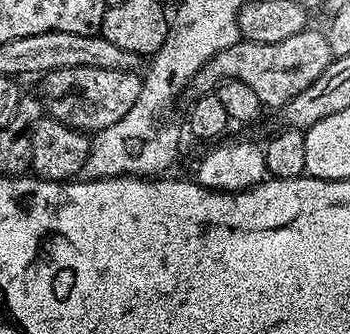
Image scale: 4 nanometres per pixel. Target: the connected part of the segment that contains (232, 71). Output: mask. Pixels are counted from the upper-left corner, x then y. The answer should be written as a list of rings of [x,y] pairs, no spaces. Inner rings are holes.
[[[307,29],[296,33],[296,37],[288,37],[285,41],[272,41],[261,43],[260,41],[248,41],[242,39],[239,42],[228,45],[228,49],[220,49],[212,61],[205,63],[196,73],[192,81],[192,87],[198,93],[210,93],[217,88],[219,83],[225,83],[228,79],[239,79],[248,85],[260,97],[263,108],[280,109],[296,93],[301,93],[328,69],[332,62],[330,46],[325,34],[321,30]]]

